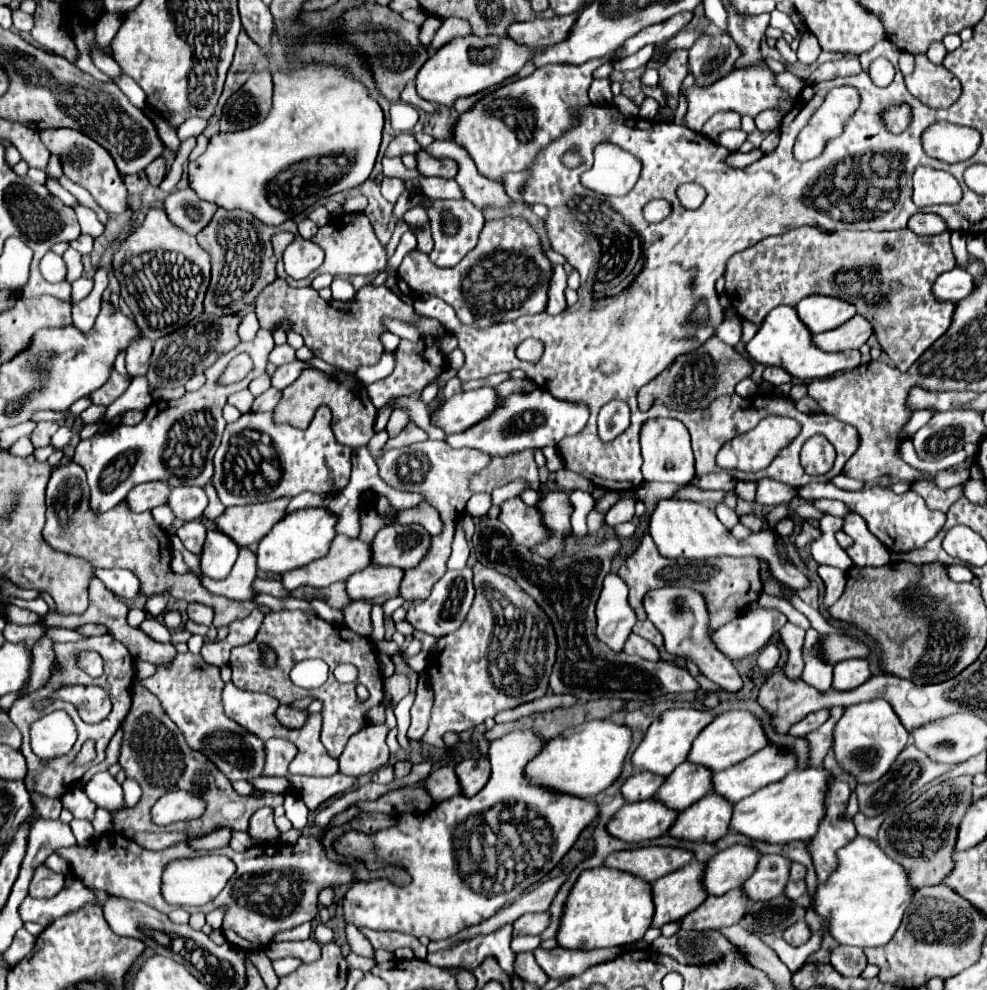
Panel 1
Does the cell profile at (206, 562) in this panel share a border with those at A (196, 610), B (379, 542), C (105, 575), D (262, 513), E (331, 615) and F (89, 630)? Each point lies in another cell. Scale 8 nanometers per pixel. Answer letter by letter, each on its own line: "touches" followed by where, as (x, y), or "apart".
A: apart
B: apart
C: apart
D: touches (227, 535)
E: apart
F: apart

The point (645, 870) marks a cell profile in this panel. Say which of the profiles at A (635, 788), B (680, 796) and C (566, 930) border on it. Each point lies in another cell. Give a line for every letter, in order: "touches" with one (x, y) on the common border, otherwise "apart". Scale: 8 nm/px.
A: apart
B: apart
C: touches (628, 872)

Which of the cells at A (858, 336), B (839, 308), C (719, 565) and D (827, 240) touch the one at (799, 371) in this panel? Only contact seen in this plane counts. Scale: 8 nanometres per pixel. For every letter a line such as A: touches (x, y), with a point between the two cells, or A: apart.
A: touches (829, 351)
B: touches (802, 322)
C: apart
D: touches (774, 308)

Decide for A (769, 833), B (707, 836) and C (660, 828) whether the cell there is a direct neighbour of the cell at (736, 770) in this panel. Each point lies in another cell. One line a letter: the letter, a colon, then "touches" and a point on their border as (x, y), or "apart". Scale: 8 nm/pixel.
A: touches (765, 786)
B: touches (722, 797)
C: apart

